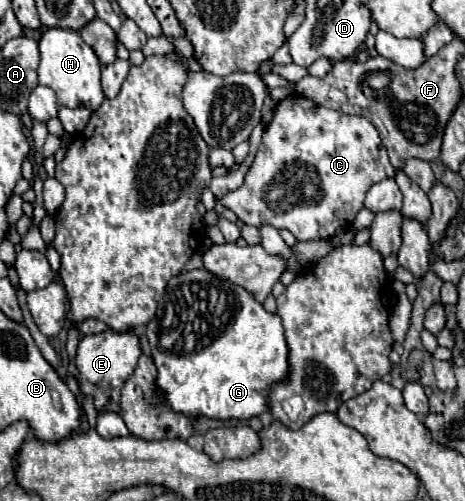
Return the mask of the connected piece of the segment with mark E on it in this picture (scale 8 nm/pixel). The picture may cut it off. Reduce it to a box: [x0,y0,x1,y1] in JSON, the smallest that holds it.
[75,331,141,413]

